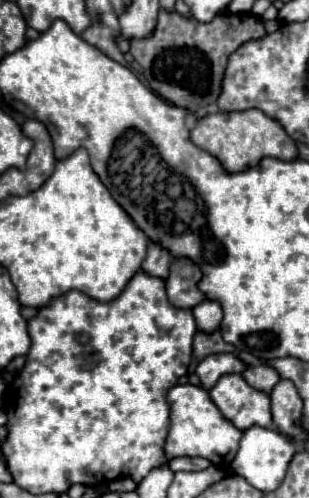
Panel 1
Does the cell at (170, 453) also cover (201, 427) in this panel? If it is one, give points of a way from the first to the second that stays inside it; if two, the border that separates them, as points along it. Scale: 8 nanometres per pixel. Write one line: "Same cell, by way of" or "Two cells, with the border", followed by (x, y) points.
Same cell, by way of (195, 439), (207, 431)

